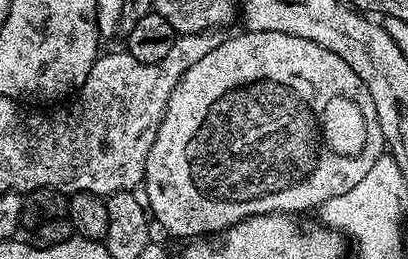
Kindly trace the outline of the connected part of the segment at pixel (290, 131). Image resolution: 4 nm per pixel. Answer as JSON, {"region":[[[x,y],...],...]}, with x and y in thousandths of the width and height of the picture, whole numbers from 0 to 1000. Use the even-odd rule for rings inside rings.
{"region":[[[600,116],[588,124],[574,147],[554,143],[534,178],[517,185],[517,201],[507,201],[507,216],[498,216],[498,232],[485,232],[478,247],[468,247],[468,263],[458,263],[458,278],[439,309],[439,324],[429,340],[429,355],[419,355],[419,386],[409,402],[409,432],[400,448],[400,463],[390,479],[390,510],[380,525],[380,556],[370,556],[370,587],[360,602],[360,649],[355,653],[355,695],[350,714],[360,734],[360,772],[365,776],[363,815],[373,853],[385,857],[417,903],[424,919],[453,919],[451,927],[480,927],[500,919],[515,903],[534,903],[542,888],[566,880],[576,865],[586,865],[596,849],[605,849],[627,826],[725,826],[735,830],[738,811],[775,815],[801,772],[814,772],[821,757],[841,757],[841,741],[860,741],[860,726],[870,726],[870,710],[880,710],[880,695],[890,695],[890,680],[900,680],[900,664],[909,664],[909,633],[919,633],[919,618],[929,618],[934,598],[946,591],[944,529],[929,494],[929,463],[919,432],[919,386],[909,386],[909,355],[900,355],[900,340],[890,324],[890,309],[880,309],[880,293],[870,293],[870,278],[860,278],[860,263],[841,232],[831,232],[831,216],[821,201],[801,201],[801,185],[792,185],[782,170],[772,170],[762,154],[743,154],[743,139],[713,139],[703,124],[645,124],[642,116]]]}

